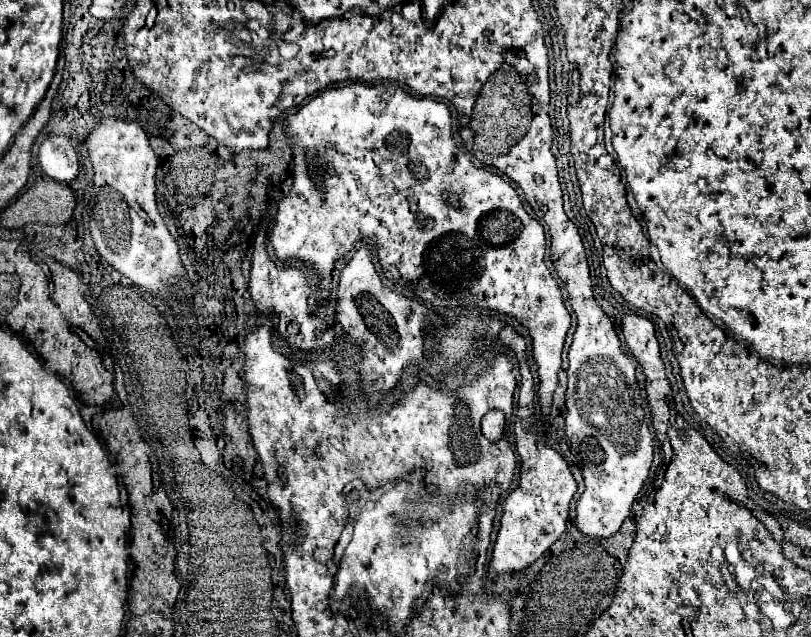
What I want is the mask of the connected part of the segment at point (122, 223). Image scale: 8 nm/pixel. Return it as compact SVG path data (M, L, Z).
M102 119L88 137L94 165L96 201L90 207L90 233L104 261L152 295L166 297L170 285L184 277L178 245L156 209L156 155L146 151L146 139L134 137L134 125Z

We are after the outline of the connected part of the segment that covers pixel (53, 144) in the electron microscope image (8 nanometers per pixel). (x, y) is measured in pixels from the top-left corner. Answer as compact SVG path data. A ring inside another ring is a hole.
M50 135L38 151L42 171L54 181L72 181L78 175L78 153L66 135Z

